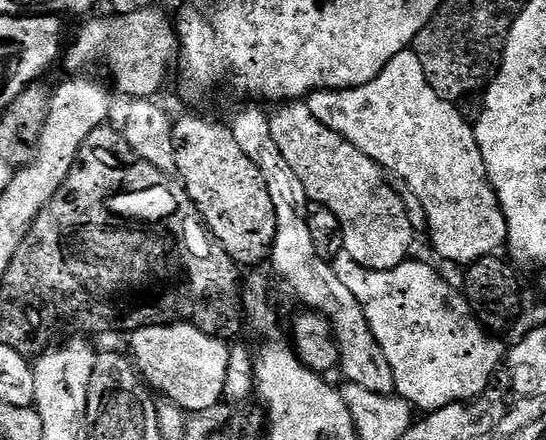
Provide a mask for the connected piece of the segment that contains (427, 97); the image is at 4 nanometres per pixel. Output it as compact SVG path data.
M412 49L400 51L391 57L379 77L367 85L349 87L345 91L315 91L308 96L307 102L315 121L342 135L352 147L375 160L377 166L390 176L398 175L405 182L404 190L419 197L419 205L423 205L425 214L427 236L433 242L439 258L449 259L454 251L462 259L462 264L468 265L476 259L498 254L508 244L507 221L503 217L497 194L489 183L483 153L479 153L477 132L470 120L468 123L453 108L456 106L450 100L441 99L435 89L431 89L423 73L423 65L419 65L419 57Z

